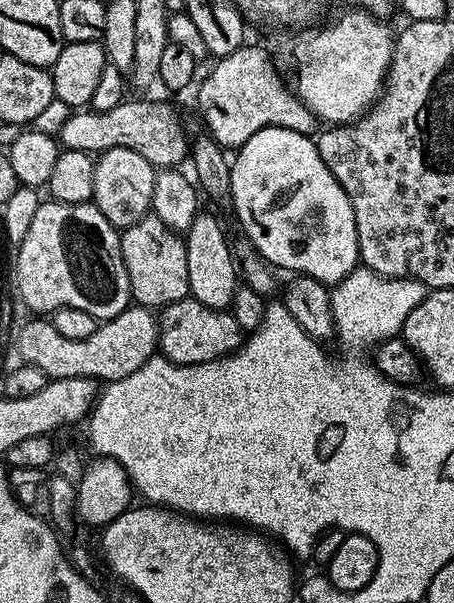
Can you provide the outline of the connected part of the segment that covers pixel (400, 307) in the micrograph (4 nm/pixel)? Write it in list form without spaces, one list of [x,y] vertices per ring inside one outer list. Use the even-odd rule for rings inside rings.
[[[357,266],[348,277],[333,284],[330,305],[337,338],[350,347],[373,348],[385,339],[395,338],[401,332],[404,321],[420,301],[428,294],[428,288],[418,279],[385,279],[364,266]]]

